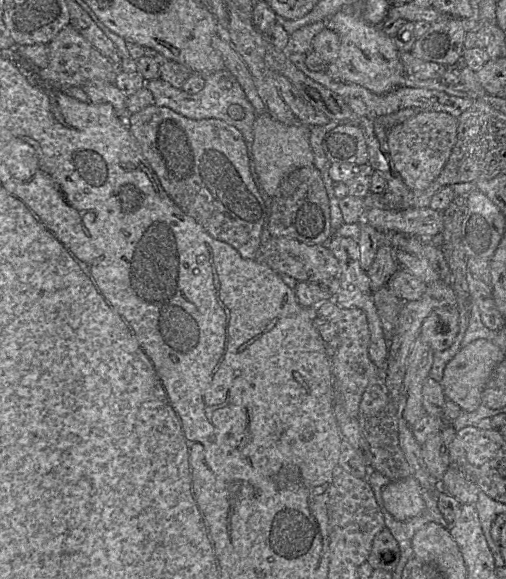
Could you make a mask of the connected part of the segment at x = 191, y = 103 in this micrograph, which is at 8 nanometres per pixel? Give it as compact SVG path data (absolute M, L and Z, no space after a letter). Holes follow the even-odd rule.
M223 69L205 76L205 84L201 91L196 94L188 94L181 88L176 88L168 82L157 78L152 80L145 80L145 86L153 94L154 105L168 107L178 114L189 119L207 119L215 118L226 122L229 125L236 127L242 134L247 146L247 151L250 158L250 166L252 161L252 142L254 140L254 121L256 119L256 112L254 107L247 99L244 90L238 83L236 78L227 70ZM221 79L228 79L232 82L230 88L222 88L219 83ZM231 104L238 104L243 108L244 117L241 120L234 120L228 115L227 110Z

